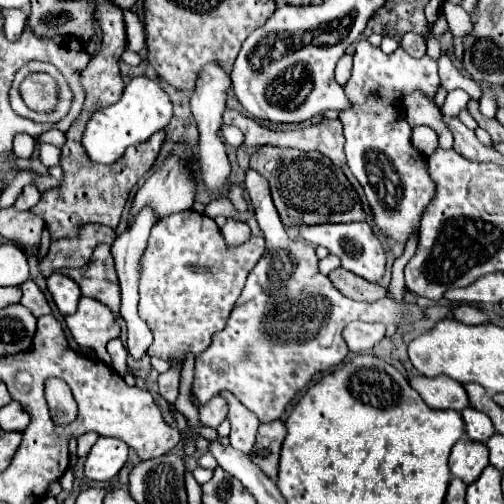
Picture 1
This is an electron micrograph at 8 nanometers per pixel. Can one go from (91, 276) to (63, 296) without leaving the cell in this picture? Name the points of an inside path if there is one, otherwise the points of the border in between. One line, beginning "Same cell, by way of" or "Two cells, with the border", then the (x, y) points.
Two cells, with the border (60, 272), (69, 275), (72, 279), (75, 279), (78, 282), (78, 285), (80, 286), (82, 292), (82, 296)

